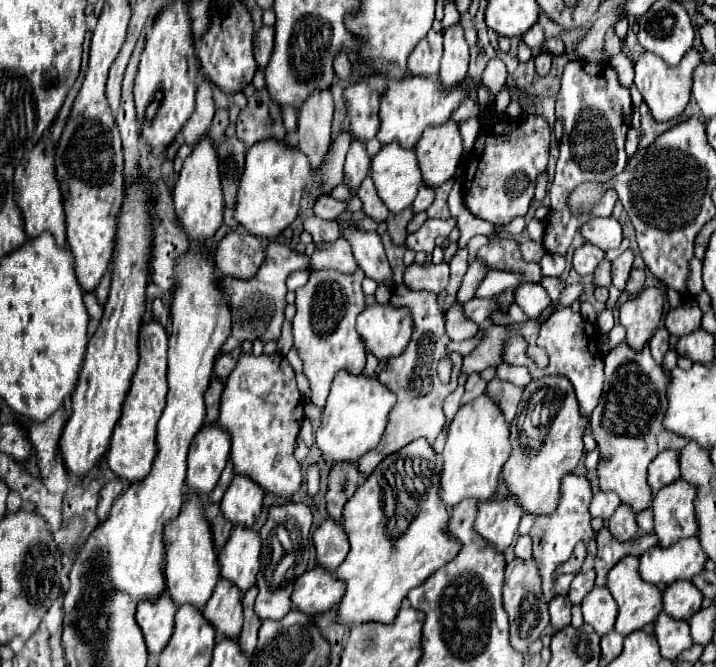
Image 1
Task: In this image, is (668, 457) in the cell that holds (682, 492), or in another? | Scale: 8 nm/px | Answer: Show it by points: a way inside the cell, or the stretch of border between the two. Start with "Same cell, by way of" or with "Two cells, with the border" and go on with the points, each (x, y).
Two cells, with the border (654, 494), (658, 493), (660, 491), (660, 488), (663, 488), (664, 486), (671, 484), (672, 482), (674, 482), (674, 480), (677, 480), (681, 477)

